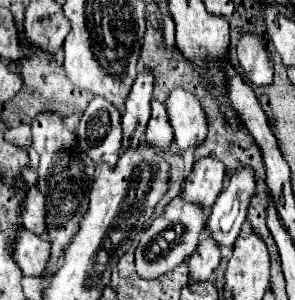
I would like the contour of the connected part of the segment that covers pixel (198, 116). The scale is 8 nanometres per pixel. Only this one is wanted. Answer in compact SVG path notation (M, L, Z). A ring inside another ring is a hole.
M184 88L172 90L166 100L166 108L174 128L174 140L180 150L204 142L208 120L204 108L200 108L200 100L196 100L192 92L184 92Z

